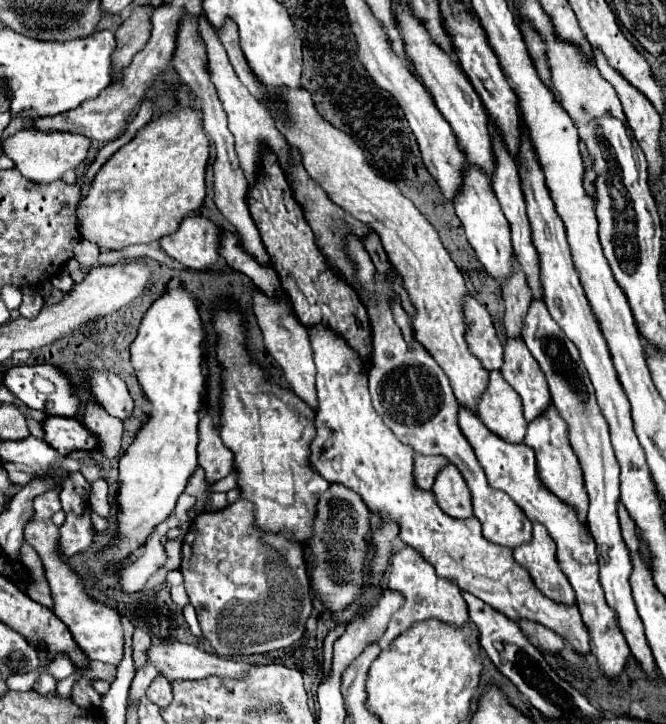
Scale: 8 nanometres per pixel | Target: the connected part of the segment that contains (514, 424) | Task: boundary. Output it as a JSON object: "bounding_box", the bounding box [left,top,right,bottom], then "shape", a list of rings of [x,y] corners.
{"bounding_box":[478,371,526,443],"shape":[[[498,371],[490,373],[490,387],[478,403],[478,417],[494,433],[508,443],[522,443],[526,435],[526,419],[518,393],[502,379]]]}

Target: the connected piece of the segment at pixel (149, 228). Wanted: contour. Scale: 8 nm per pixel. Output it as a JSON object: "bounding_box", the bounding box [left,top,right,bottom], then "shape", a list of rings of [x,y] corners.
{"bounding_box":[76,107,210,249],"shape":[[[186,107],[178,113],[162,115],[148,125],[144,125],[136,137],[120,147],[96,173],[90,189],[76,209],[76,227],[80,237],[96,243],[100,249],[124,249],[138,243],[154,243],[164,235],[170,235],[178,229],[178,223],[192,211],[196,211],[204,197],[204,171],[210,155],[210,143],[202,129],[202,119],[198,111]]]}

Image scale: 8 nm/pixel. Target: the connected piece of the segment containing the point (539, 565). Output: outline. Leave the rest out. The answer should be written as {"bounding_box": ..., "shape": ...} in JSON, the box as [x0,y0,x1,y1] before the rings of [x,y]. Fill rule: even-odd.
{"bounding_box":[514,523,574,605],"shape":[[[532,523],[532,539],[514,549],[514,559],[528,569],[532,581],[544,595],[562,605],[574,605],[574,589],[566,575],[562,575],[556,561],[554,541],[546,535],[546,529],[540,523]]]}

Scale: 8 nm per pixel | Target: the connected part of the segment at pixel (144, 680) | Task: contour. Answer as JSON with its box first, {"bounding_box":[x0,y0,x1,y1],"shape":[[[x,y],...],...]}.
{"bounding_box":[130,665,162,707],"shape":[[[146,665],[144,669],[140,669],[136,675],[134,675],[134,681],[132,681],[132,687],[130,687],[130,697],[132,697],[132,701],[134,701],[134,705],[138,707],[138,699],[146,693],[146,689],[148,689],[148,685],[156,679],[156,677],[160,677],[162,673],[154,667],[154,665]]]}

